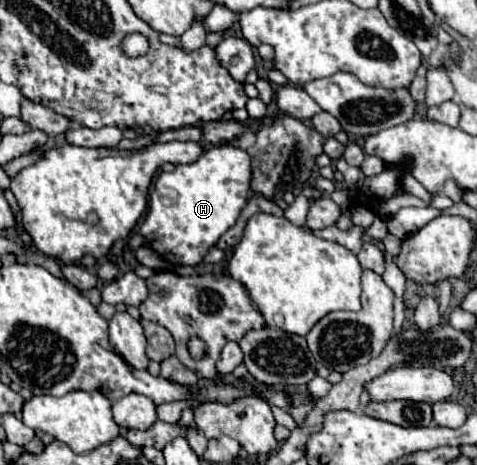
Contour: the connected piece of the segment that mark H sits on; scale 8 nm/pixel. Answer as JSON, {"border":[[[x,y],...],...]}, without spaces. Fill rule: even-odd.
{"border":[[[231,143],[221,145],[205,145],[203,153],[197,161],[187,165],[177,165],[173,173],[161,173],[155,181],[155,189],[149,201],[149,213],[143,221],[139,233],[145,237],[145,245],[155,249],[163,259],[173,265],[199,265],[203,263],[205,253],[217,243],[217,239],[235,225],[239,211],[245,207],[249,197],[251,183],[251,159],[247,151],[235,147]]]}

